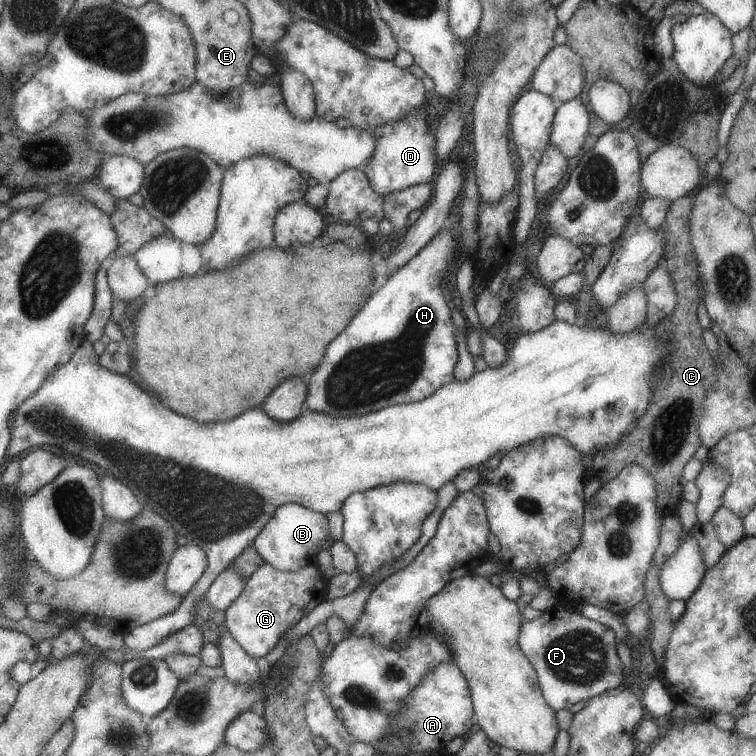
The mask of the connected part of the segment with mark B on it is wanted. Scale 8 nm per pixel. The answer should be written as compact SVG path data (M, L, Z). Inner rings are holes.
M285 503L276 510L253 546L265 562L272 564L276 569L298 571L317 564L319 552L329 551L334 541L328 515L315 512L299 503Z

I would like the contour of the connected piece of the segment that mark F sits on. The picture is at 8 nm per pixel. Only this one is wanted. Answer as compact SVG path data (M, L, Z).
M559 605L543 611L537 618L523 620L518 634L519 648L536 672L543 698L554 713L567 710L579 700L586 701L624 682L621 662L615 652L616 644L615 635L609 627Z

